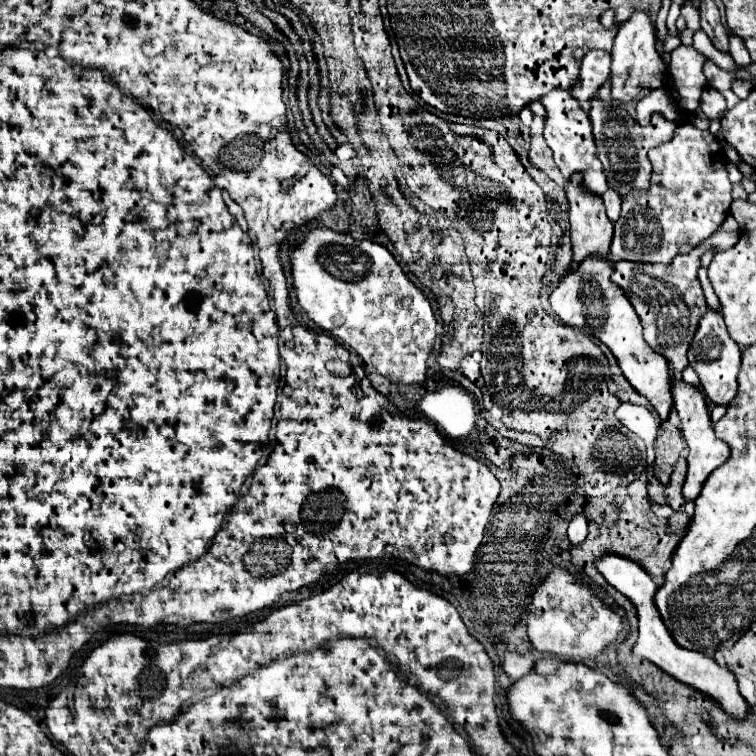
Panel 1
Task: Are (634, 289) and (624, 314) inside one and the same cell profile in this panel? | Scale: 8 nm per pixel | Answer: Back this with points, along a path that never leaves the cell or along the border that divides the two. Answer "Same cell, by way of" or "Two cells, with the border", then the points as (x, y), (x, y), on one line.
Two cells, with the border (614, 261), (615, 269), (611, 280), (623, 289), (632, 307), (635, 307), (642, 324), (645, 342), (661, 355)

